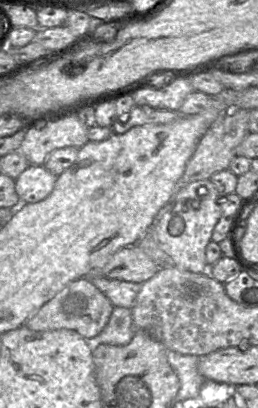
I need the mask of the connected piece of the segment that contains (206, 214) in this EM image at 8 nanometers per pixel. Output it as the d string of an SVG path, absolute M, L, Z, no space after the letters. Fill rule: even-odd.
M210 179L180 186L170 203L163 207L154 220L156 241L171 256L174 266L194 273L208 272L206 247L222 210L220 193Z

